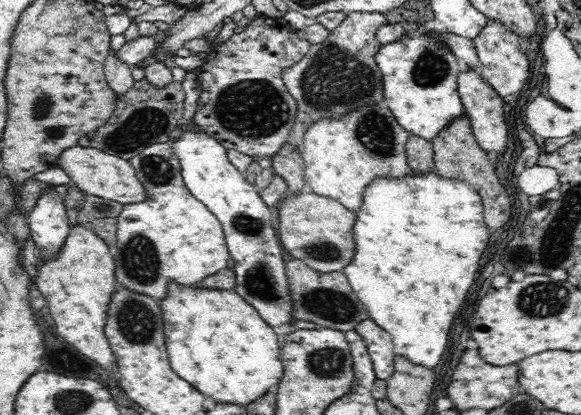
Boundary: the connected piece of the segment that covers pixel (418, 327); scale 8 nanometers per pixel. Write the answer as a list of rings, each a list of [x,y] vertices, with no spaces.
[[[435,169],[430,172],[411,173],[409,171],[400,178],[376,177],[364,189],[363,203],[359,213],[356,213],[355,225],[353,225],[353,235],[354,242],[357,243],[357,249],[354,251],[351,263],[346,265],[342,272],[347,276],[353,291],[366,307],[369,318],[391,334],[395,355],[405,356],[413,364],[433,369],[441,361],[443,353],[449,347],[449,331],[451,331],[451,325],[453,325],[453,321],[459,313],[457,307],[461,307],[461,303],[465,303],[467,291],[473,287],[475,273],[477,273],[477,267],[479,267],[479,259],[481,259],[481,255],[483,255],[483,251],[487,249],[487,243],[489,243],[489,229],[487,229],[487,223],[483,221],[483,203],[481,203],[478,190],[475,191],[475,188],[465,181],[443,178],[435,172]]]

